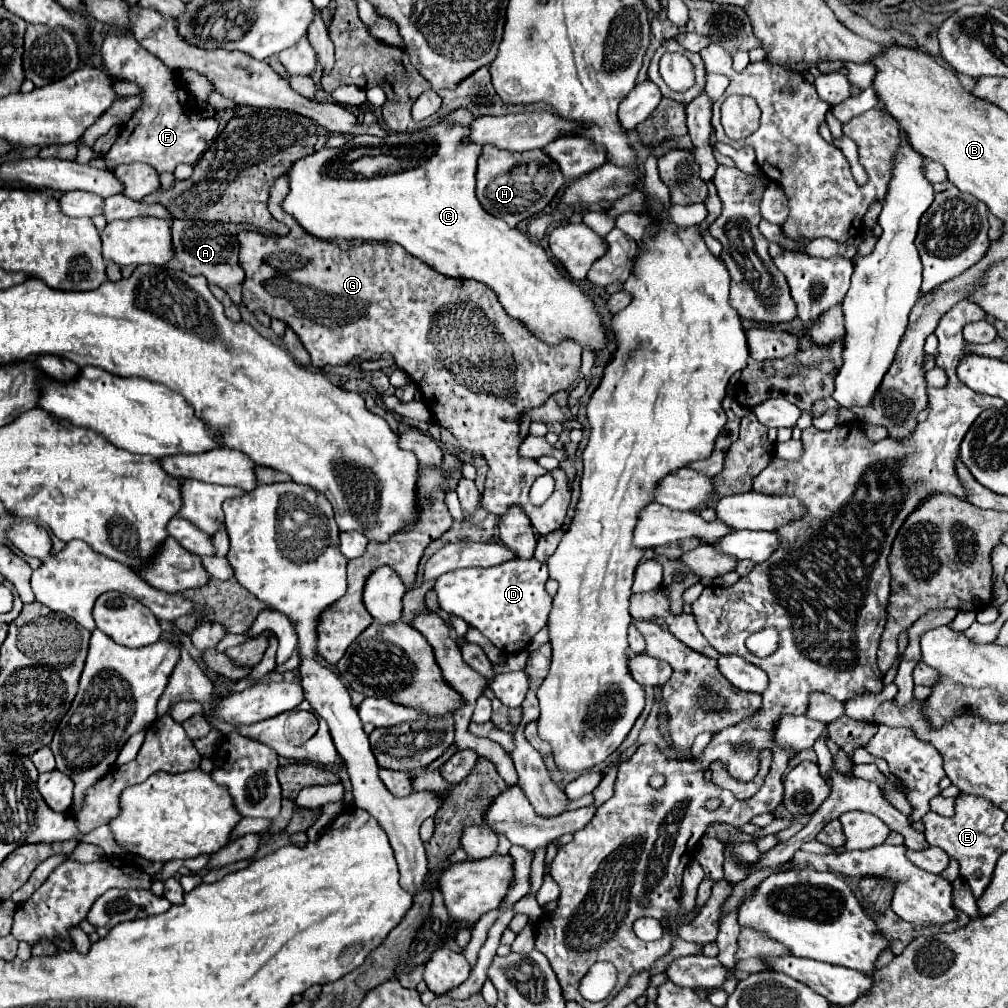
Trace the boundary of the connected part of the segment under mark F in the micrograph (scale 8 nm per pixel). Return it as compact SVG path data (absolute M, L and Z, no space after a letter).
M132 32L108 34L102 42L100 54L104 70L116 80L136 82L140 88L138 96L142 100L142 106L124 124L118 140L102 156L106 168L112 172L118 164L146 162L156 170L156 174L164 174L174 172L178 164L196 164L220 134L218 120L214 116L208 118L196 110L190 94L178 82L178 74L162 64L162 60L158 60L146 48L142 48Z

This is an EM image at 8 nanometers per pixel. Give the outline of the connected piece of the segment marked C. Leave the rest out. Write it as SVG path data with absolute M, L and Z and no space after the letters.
M434 124L434 126L428 126L420 132L414 132L412 136L406 134L406 138L412 138L412 142L422 142L424 138L428 140L428 160L424 158L424 162L420 162L416 168L410 168L410 170L400 170L400 172L394 172L394 174L384 174L384 176L374 176L374 178L342 178L338 176L338 168L340 168L340 150L336 148L328 148L328 146L322 146L320 150L316 150L314 154L306 156L306 158L300 158L296 160L288 172L284 174L286 180L288 180L288 194L284 196L282 200L282 210L286 214L290 214L298 224L300 228L304 228L304 232L308 232L310 236L314 238L320 238L320 240L364 240L364 242L384 242L384 244L400 244L408 254L420 258L422 262L426 262L430 268L434 268L436 272L440 274L446 274L450 278L474 278L482 284L488 284L500 298L502 306L506 308L506 312L522 322L526 322L526 326L536 334L540 336L542 340L548 340L548 344L558 344L558 340L564 340L564 338L572 338L576 340L578 344L584 344L588 346L590 350L600 350L602 348L602 340L604 340L604 330L600 326L602 318L600 314L596 312L592 300L580 290L578 284L570 282L568 278L564 278L558 268L552 264L552 258L546 254L546 250L540 246L540 244L534 244L526 234L522 234L520 230L516 228L508 228L502 220L490 216L480 204L478 204L478 198L476 198L476 160L480 156L480 150L482 146L476 146L476 144L462 144L462 138L468 136L468 126L456 126L456 124Z

